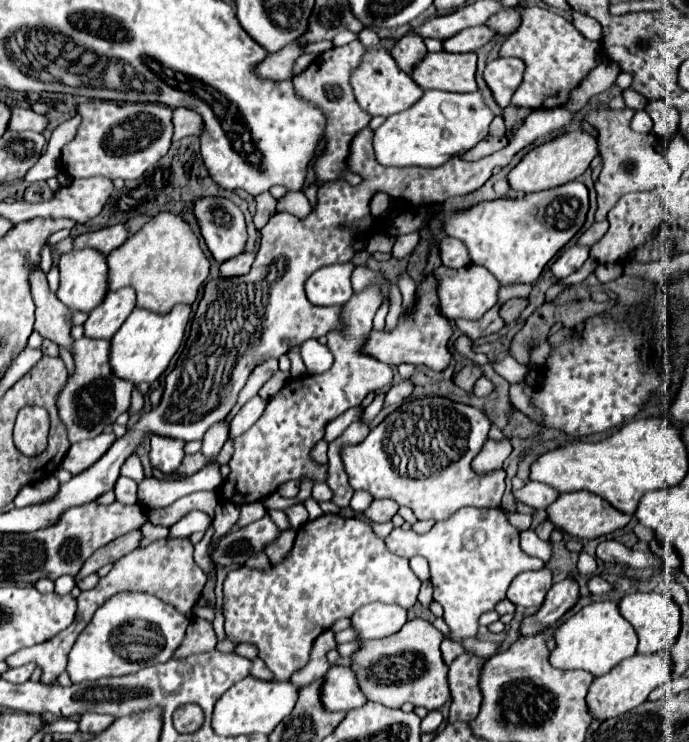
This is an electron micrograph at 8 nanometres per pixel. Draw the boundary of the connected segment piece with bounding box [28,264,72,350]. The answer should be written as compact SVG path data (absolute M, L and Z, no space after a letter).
M38 264L30 268L28 282L30 282L32 298L36 304L34 330L38 330L44 338L54 340L58 346L66 346L70 350L70 344L72 344L72 338L70 338L72 312L54 296L54 292L48 286L46 272Z

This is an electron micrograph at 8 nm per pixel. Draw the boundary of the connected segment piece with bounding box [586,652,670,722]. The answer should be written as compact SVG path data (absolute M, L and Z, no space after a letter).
M658 654L658 656L632 656L628 660L622 660L612 672L604 674L602 678L596 678L590 686L590 692L586 696L588 702L588 714L592 714L592 720L604 722L610 718L616 718L620 714L630 712L632 708L640 706L642 702L648 700L648 694L662 684L670 676L670 664L668 664L668 654Z

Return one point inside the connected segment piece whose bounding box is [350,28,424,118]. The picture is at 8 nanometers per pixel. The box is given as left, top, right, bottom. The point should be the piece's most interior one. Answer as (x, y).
(381, 88)

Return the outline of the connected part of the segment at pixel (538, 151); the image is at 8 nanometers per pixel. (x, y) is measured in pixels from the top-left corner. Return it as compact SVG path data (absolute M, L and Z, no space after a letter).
M568 132L562 134L550 142L544 142L540 146L536 146L534 150L530 150L508 174L508 182L510 188L522 194L530 194L530 192L542 192L548 188L556 188L562 184L568 184L572 180L576 180L578 176L582 176L588 168L592 158L598 154L598 144L596 138L588 132Z

